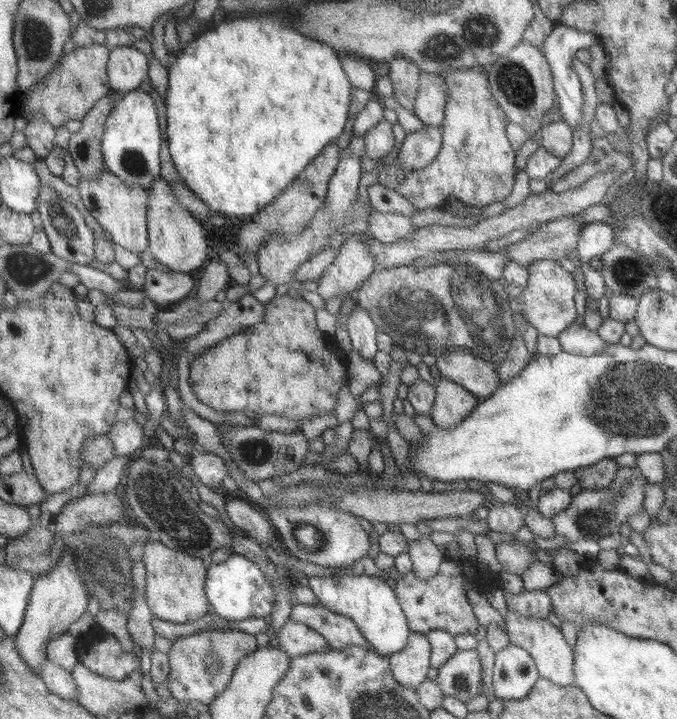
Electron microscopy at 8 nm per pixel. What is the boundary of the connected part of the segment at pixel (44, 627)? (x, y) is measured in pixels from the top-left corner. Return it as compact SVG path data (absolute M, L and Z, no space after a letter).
M69 551L62 556L58 566L48 573L36 576L36 584L33 586L33 592L30 593L29 606L25 612L25 622L20 632L15 635L17 648L22 658L39 676L47 658L49 642L68 632L70 624L76 622L88 606L88 594L84 590L80 574L72 566Z

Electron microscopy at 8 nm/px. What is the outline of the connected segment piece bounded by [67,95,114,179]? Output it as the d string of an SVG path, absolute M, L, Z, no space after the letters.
M112 95L96 101L96 104L88 114L80 120L81 129L72 133L69 139L67 150L70 153L74 164L78 167L81 177L98 177L100 171L104 171L104 159L102 158L102 136L104 134L104 124L106 118L112 112Z

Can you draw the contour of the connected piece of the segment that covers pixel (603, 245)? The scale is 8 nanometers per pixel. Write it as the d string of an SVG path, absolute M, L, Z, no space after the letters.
M592 221L580 229L577 253L583 263L590 263L592 258L601 258L616 244L617 232L607 223Z

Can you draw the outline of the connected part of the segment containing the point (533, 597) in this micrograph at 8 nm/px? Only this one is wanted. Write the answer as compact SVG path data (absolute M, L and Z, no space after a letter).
M544 590L505 595L507 608L526 617L543 618L552 612L552 599Z

